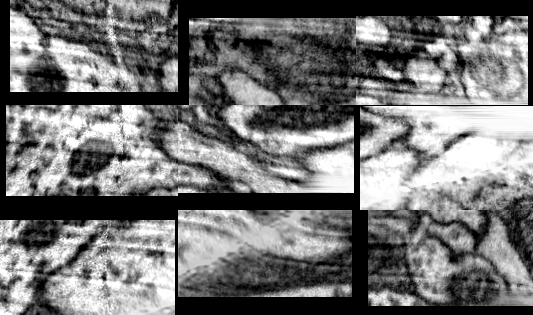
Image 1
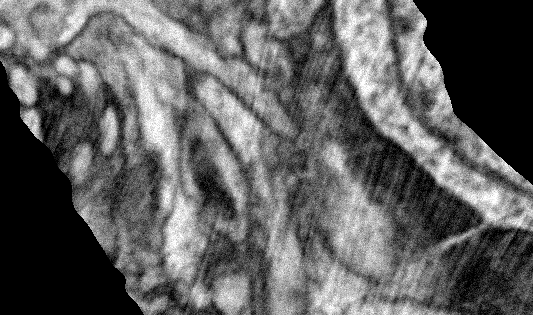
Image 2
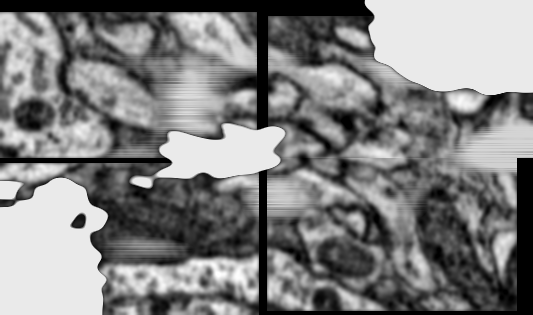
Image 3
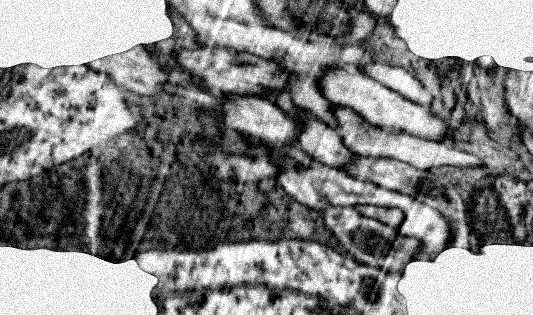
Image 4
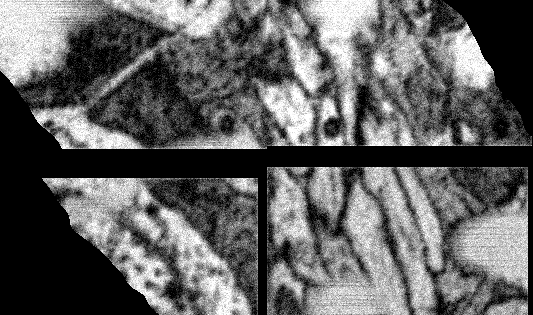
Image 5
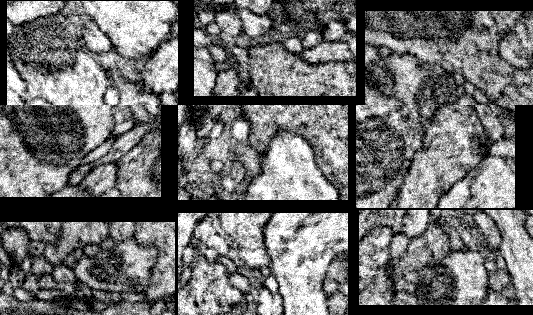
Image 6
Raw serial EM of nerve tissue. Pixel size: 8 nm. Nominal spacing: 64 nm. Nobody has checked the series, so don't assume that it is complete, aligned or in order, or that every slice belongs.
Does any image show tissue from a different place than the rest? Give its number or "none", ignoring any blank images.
6

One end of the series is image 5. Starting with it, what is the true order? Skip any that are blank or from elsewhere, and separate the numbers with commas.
5, 4, 3, 2, 1

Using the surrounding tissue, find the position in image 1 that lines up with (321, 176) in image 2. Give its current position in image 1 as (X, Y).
(232, 218)

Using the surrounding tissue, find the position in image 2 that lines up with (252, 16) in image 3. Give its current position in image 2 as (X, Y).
(141, 221)

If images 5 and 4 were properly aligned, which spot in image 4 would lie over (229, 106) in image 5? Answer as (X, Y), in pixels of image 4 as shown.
(195, 152)

